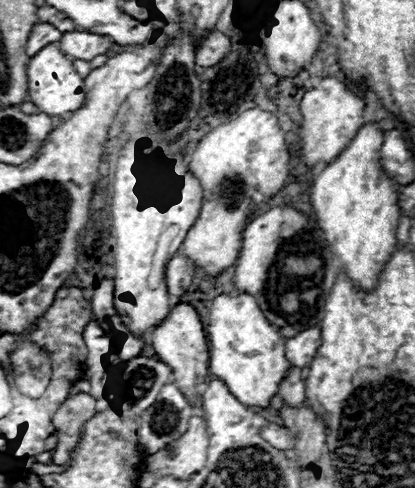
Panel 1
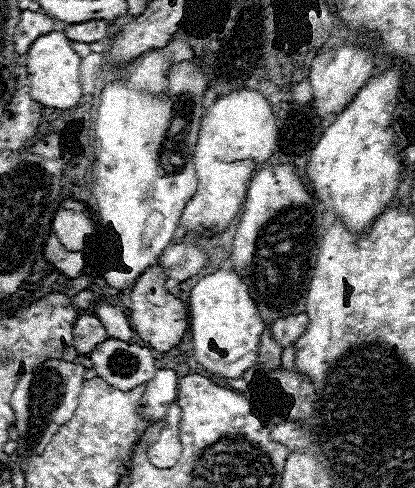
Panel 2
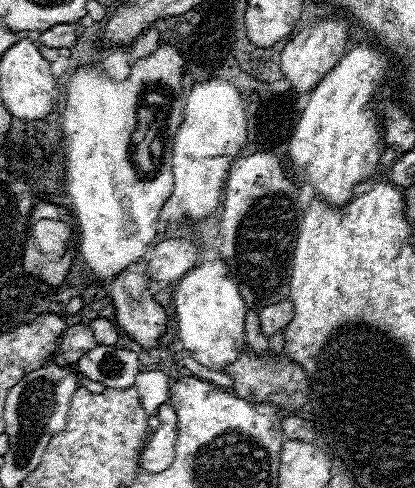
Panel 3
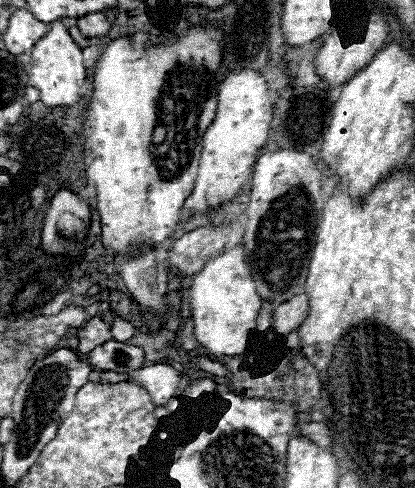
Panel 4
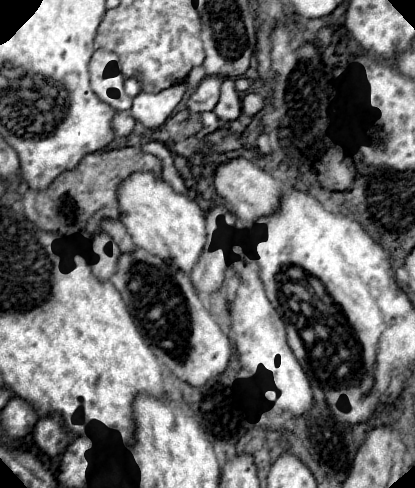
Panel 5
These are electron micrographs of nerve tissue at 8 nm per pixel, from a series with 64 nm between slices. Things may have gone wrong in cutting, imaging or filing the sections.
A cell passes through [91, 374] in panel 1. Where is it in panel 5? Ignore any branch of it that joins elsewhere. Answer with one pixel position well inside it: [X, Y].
[227, 108]

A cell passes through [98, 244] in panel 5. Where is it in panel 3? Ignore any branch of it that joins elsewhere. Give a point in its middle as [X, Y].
[278, 317]

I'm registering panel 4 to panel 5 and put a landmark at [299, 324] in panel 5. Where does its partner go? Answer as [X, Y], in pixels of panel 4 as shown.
[194, 123]

